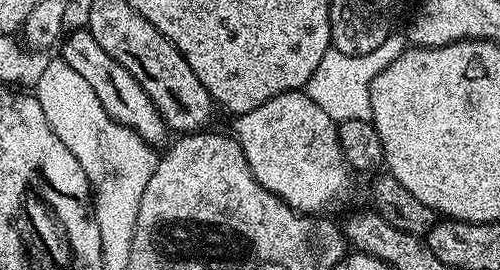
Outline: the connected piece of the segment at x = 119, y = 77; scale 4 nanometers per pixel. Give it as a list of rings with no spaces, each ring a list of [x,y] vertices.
[[[88,28],[69,31],[61,39],[61,46],[60,57],[64,64],[68,64],[68,68],[76,68],[76,72],[80,72],[80,76],[84,76],[88,84],[92,84],[92,92],[96,92],[104,112],[108,112],[113,122],[127,126],[136,136],[143,138],[148,146],[162,148],[167,145],[168,127],[158,111],[158,105],[148,96],[148,92],[144,92],[144,88],[140,88],[140,84],[136,84],[136,76],[132,76],[132,72],[128,72],[124,64],[116,64],[116,60],[112,60],[112,56],[108,56],[108,52],[104,52],[104,48],[96,44]]]

